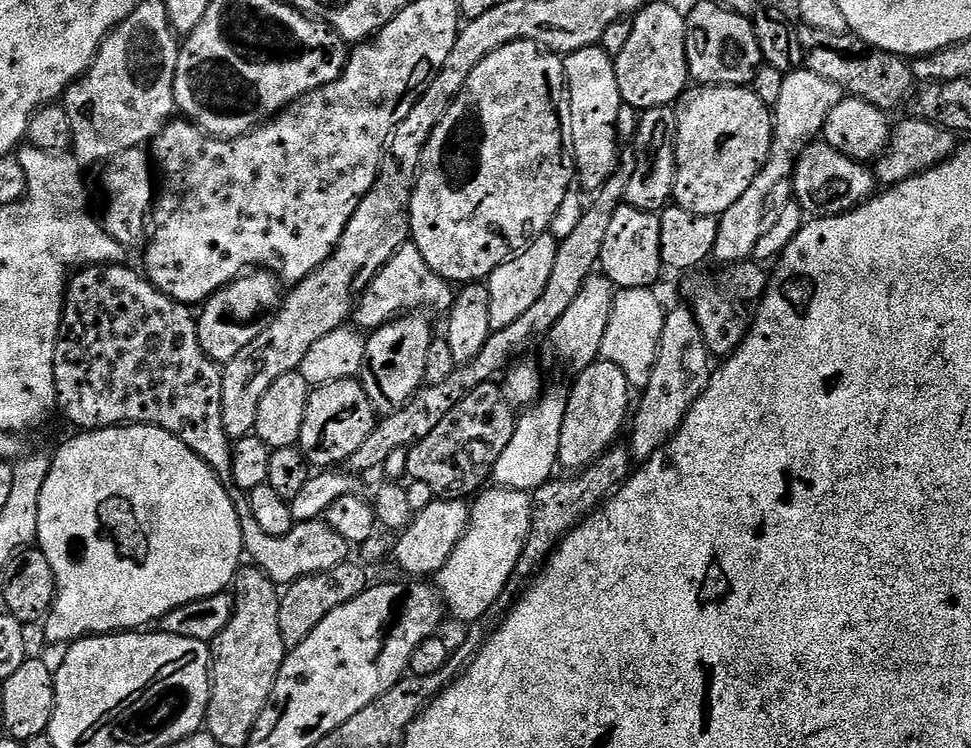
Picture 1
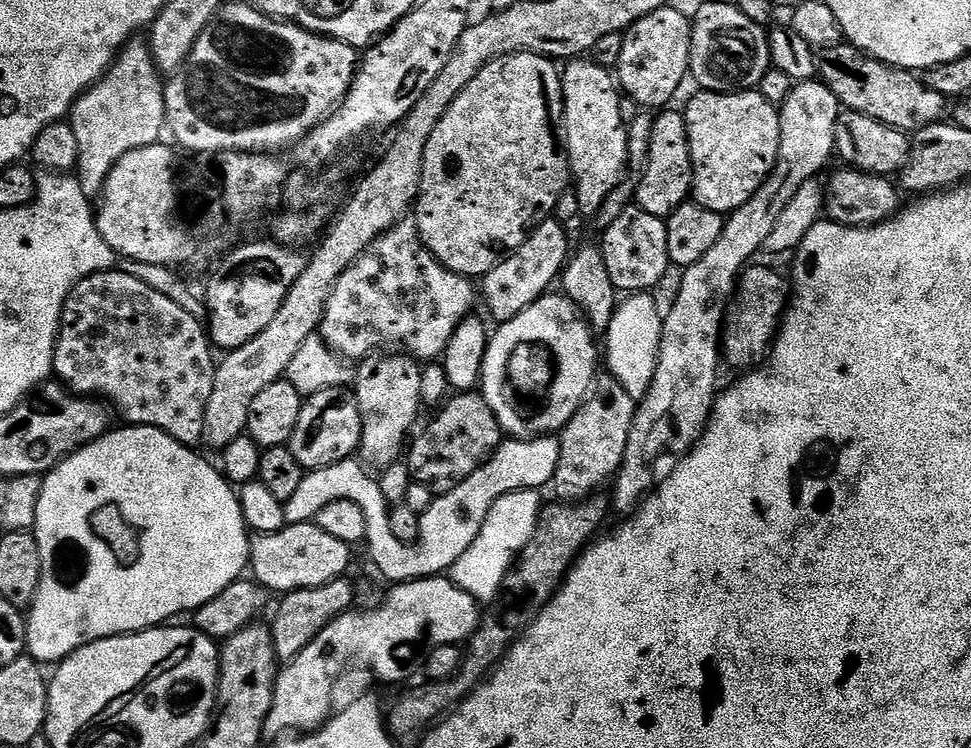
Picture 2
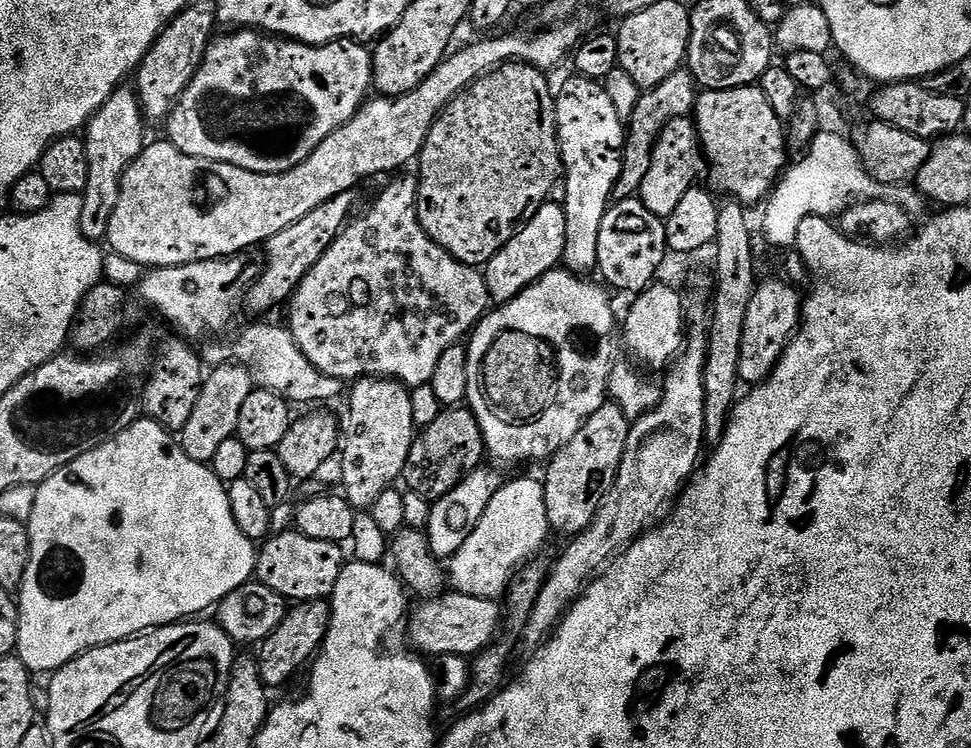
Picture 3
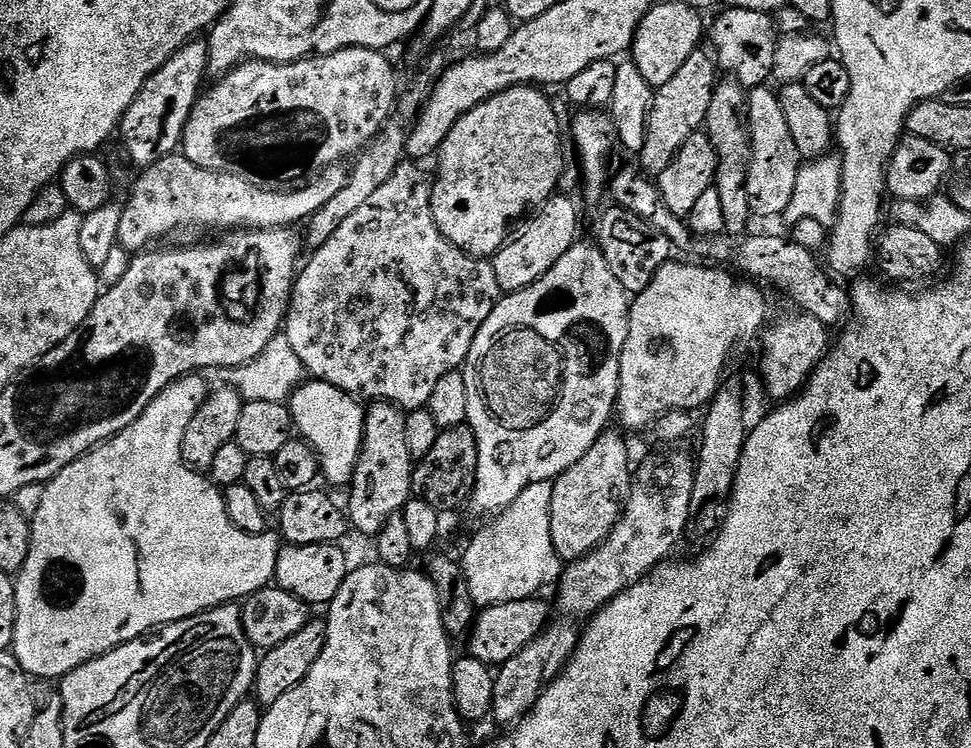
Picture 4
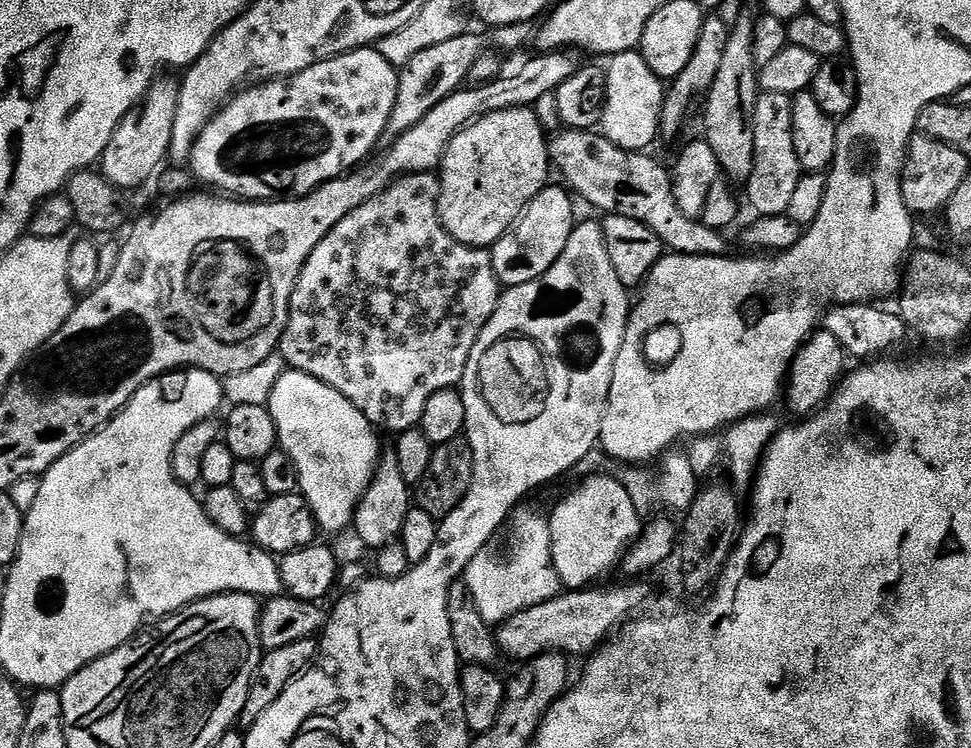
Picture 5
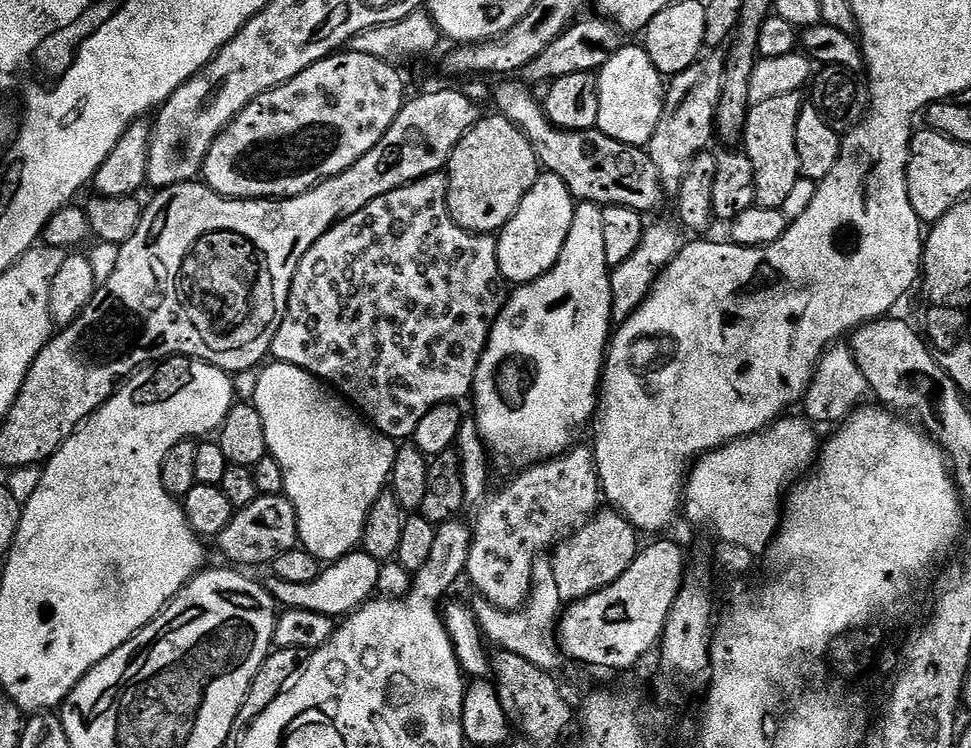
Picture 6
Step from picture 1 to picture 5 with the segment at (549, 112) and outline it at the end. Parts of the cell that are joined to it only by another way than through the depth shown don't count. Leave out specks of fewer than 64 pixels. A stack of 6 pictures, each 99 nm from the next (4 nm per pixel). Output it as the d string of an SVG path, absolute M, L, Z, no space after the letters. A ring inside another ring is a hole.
M532 108L487 112L450 142L438 169L438 210L442 226L458 242L491 249L506 235L526 206L549 183L549 137Z

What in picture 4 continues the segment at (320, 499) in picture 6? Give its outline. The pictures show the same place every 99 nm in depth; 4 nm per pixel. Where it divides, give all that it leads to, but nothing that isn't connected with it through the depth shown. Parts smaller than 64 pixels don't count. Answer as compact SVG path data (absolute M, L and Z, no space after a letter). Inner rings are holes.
M309 379L296 389L290 401L292 423L299 439L307 442L318 457L318 468L332 484L351 485L352 475L364 441L365 405L355 396L330 386L324 380Z

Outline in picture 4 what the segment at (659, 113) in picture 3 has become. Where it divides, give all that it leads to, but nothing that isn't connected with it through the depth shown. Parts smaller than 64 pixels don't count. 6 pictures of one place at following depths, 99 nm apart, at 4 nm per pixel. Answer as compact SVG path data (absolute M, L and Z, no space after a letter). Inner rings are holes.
M698 50L686 58L685 64L666 82L666 86L655 89L648 110L648 120L645 126L645 138L638 153L639 167L648 174L659 174L670 166L682 150L682 142L690 138L690 134L701 131L706 118L706 110L710 110L712 95L718 83L718 65L713 53L708 50Z

